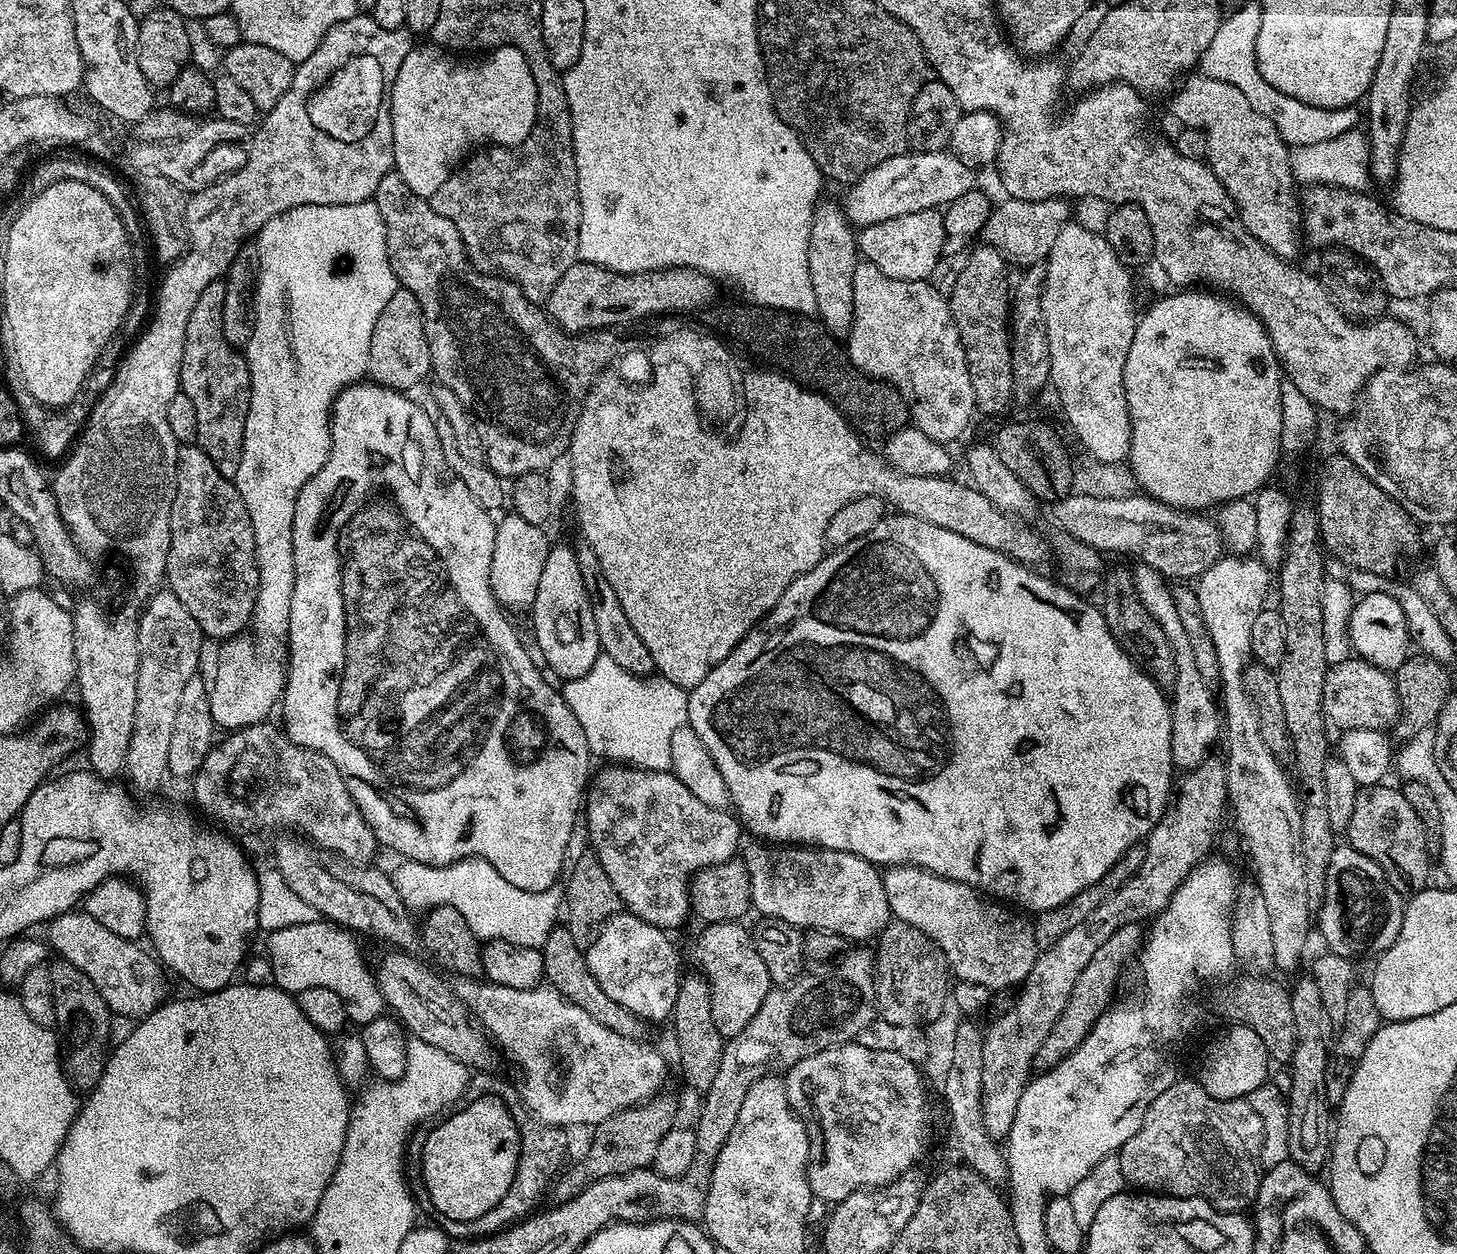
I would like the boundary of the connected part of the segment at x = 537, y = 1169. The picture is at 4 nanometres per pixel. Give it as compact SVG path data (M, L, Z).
M535 1118L527 1119L521 1119L518 1124L520 1129L520 1157L516 1163L514 1182L510 1182L510 1190L506 1190L506 1194L502 1194L502 1202L498 1202L498 1206L486 1210L483 1217L485 1221L509 1219L508 1221L519 1222L525 1219L529 1213L543 1205L540 1203L543 1202L544 1195L547 1192L549 1195L554 1181L565 1167L564 1155L568 1152L569 1133L563 1128L557 1128L554 1124L543 1124Z

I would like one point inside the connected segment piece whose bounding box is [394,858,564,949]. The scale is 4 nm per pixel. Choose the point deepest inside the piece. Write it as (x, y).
(494, 910)

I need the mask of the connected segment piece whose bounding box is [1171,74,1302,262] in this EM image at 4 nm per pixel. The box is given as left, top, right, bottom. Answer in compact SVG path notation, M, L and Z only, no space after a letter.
M1203 74L1185 75L1171 96L1172 116L1177 120L1177 125L1197 128L1206 134L1206 163L1235 202L1240 211L1240 221L1246 226L1246 230L1275 256L1281 256L1289 262L1295 261L1295 256L1300 252L1300 240L1302 244L1302 204L1298 199L1298 192L1296 196L1298 185L1292 179L1290 170L1289 145L1278 134L1274 122L1258 114L1258 110L1254 110L1254 106L1246 102L1246 94L1242 94L1238 86L1230 86L1230 82L1218 82L1218 78Z

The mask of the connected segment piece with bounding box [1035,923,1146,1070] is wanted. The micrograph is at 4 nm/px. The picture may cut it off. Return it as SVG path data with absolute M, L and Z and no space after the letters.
M1139 923L1127 924L1114 930L1114 934L1110 934L1110 938L1106 938L1106 942L1098 946L1098 951L1094 954L1094 958L1090 958L1086 970L1078 974L1078 982L1074 990L1070 990L1070 1002L1066 1002L1066 1010L1058 1018L1054 1030L1050 1030L1050 1034L1046 1034L1046 1042L1038 1046L1035 1062L1037 1069L1047 1070L1058 1062L1062 1062L1081 1044L1086 1034L1090 1034L1090 1030L1098 1022L1100 1015L1108 1011L1113 1003L1117 995L1115 994L1116 983L1119 982L1120 975L1124 972L1124 963L1128 959L1131 961L1139 953L1145 935L1145 929Z

